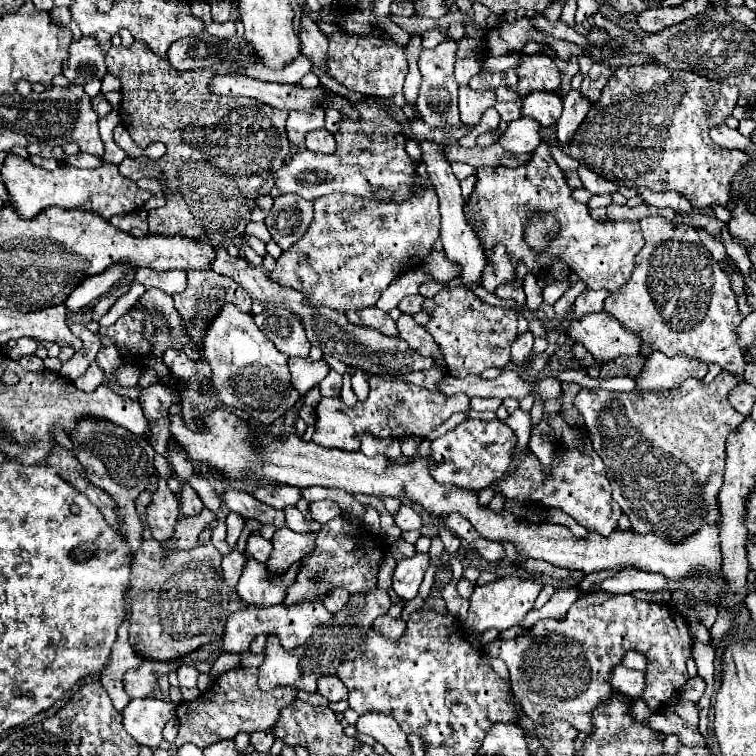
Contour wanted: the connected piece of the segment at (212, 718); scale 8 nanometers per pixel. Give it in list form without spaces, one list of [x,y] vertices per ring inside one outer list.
[[[231,669],[229,673],[217,677],[213,687],[205,691],[195,701],[183,701],[177,707],[179,733],[175,745],[181,747],[185,743],[193,743],[201,749],[219,743],[223,739],[233,739],[237,733],[247,731],[269,731],[281,717],[281,711],[297,699],[297,689],[271,689],[261,691],[257,685],[257,669]]]

